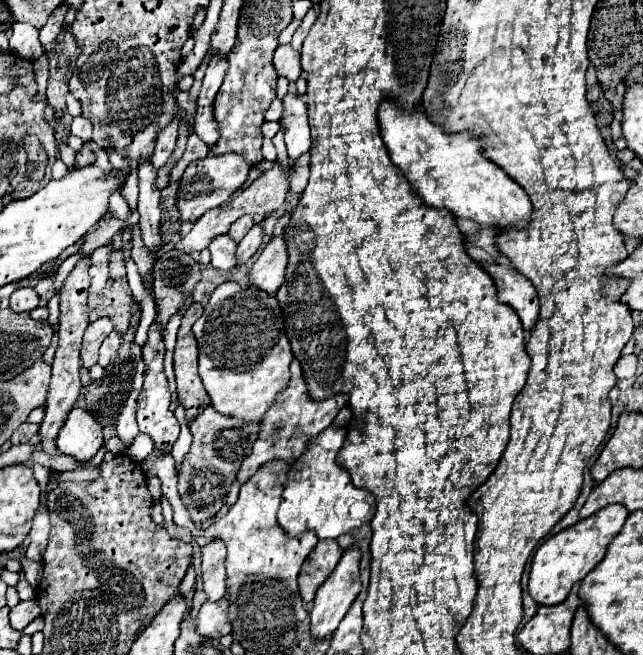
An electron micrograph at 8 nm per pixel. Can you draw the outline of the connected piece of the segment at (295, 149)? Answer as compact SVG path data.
M292 94L284 96L284 110L280 116L280 126L284 128L284 142L288 146L290 160L310 150L310 126L306 104Z

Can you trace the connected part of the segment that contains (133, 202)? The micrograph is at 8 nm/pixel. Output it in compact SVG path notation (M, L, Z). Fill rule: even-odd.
M127 159L129 166L131 167L131 173L126 177L126 182L123 191L121 192L122 196L125 198L130 209L132 211L136 210L138 203L138 162L134 160Z

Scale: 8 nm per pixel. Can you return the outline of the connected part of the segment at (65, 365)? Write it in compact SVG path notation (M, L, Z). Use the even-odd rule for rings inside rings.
M88 258L80 260L76 264L76 268L68 274L64 288L58 292L60 296L60 332L58 332L58 348L54 354L54 362L52 362L52 382L50 382L50 390L48 390L48 404L46 404L46 416L44 422L40 424L40 448L46 454L56 456L56 434L60 432L68 412L72 410L72 406L76 404L78 396L80 396L80 348L82 348L82 336L84 330L88 328L88 286L90 286L90 276L88 276Z

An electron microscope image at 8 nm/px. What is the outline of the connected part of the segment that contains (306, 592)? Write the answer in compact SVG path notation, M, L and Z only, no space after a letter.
M320 540L308 554L298 576L298 588L304 602L312 602L318 586L330 576L342 556L342 548L336 540Z

